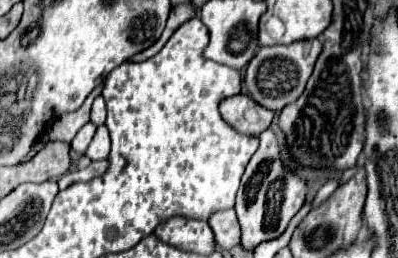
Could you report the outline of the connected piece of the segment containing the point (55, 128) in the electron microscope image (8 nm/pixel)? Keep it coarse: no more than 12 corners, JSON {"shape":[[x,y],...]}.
{"shape":[[103,82],[89,94],[79,111],[49,123],[51,141],[71,143],[89,121],[95,97]]}

